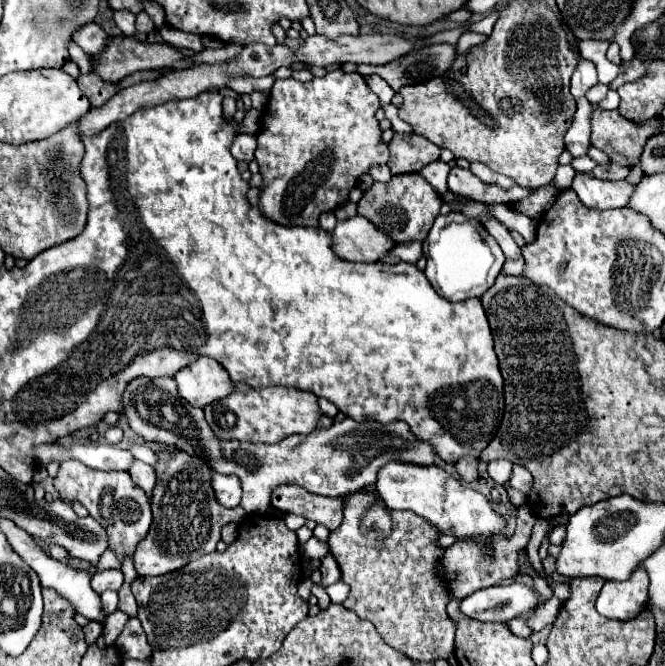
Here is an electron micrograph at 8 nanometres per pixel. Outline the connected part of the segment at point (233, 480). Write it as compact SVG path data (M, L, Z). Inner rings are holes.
M213 473L213 487L215 487L215 495L219 499L219 503L223 507L237 507L241 503L241 481L235 475L221 475L221 473Z

